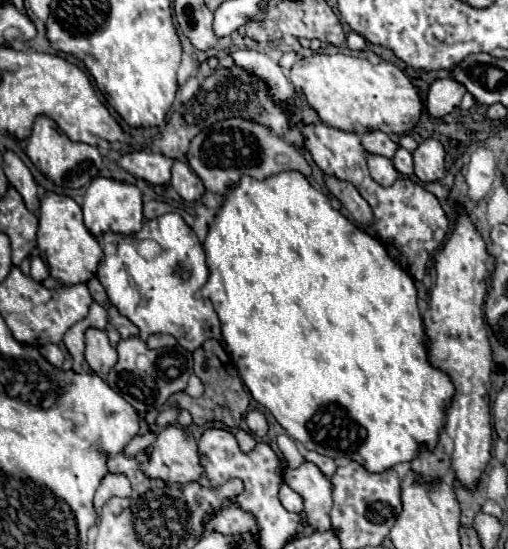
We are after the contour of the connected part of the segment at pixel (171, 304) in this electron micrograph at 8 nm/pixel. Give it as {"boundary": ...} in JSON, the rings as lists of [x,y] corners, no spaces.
{"boundary":[[[166,213],[162,217],[156,217],[156,219],[150,219],[144,223],[144,229],[140,231],[140,239],[154,239],[160,243],[162,247],[162,255],[158,259],[144,259],[136,253],[134,245],[128,243],[126,237],[118,235],[118,233],[104,233],[102,235],[102,247],[104,247],[104,259],[100,261],[98,265],[98,281],[102,283],[102,287],[106,289],[108,293],[108,299],[118,307],[118,311],[128,317],[138,329],[140,329],[140,337],[142,339],[148,339],[148,335],[152,333],[170,333],[184,349],[198,349],[206,339],[210,337],[216,337],[220,339],[220,321],[218,321],[218,315],[214,311],[214,307],[210,299],[202,297],[200,289],[204,286],[208,279],[208,267],[206,261],[204,261],[204,255],[200,253],[200,245],[190,245],[192,237],[188,233],[188,237],[174,237],[176,231],[172,233],[172,217],[180,217],[176,213]]]}

